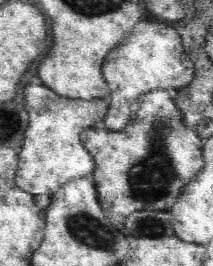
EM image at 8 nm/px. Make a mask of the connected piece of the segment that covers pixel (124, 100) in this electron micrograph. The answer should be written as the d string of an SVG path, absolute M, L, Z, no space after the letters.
M146 19L134 26L133 34L125 38L125 42L117 46L117 50L109 52L105 57L102 71L110 89L108 113L102 124L108 131L120 131L129 124L128 112L140 95L151 93L153 90L174 92L188 86L195 74L194 64L187 53L186 38L167 24L155 24L147 22Z

